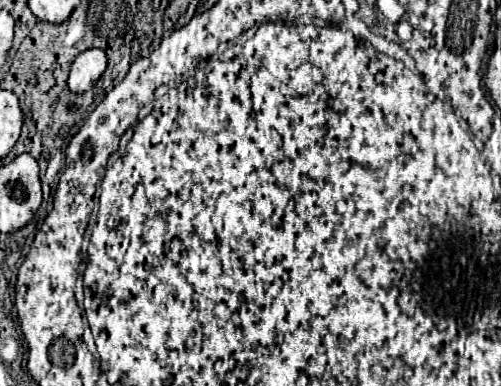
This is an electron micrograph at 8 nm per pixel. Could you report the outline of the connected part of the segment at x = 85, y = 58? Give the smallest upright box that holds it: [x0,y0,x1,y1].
[68,48,108,92]

